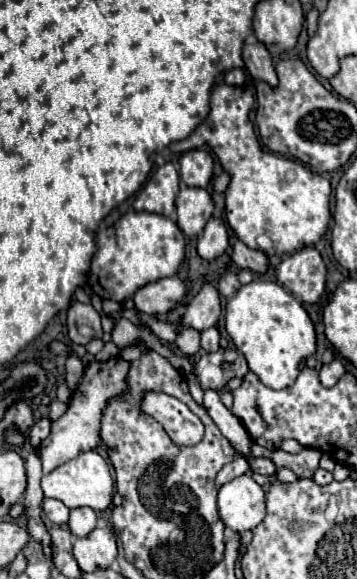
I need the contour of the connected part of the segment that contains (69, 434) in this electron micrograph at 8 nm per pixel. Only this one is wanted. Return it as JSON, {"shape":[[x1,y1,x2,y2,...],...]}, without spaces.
{"shape":[[115,356,107,362,91,362,85,368,85,376,83,376,81,384,77,386,77,390,73,392,73,398,69,402,69,410,57,422,53,422,51,434,37,448,41,466,43,466,43,474,49,474,57,466,69,462,79,452,93,450,101,444,101,438,99,438,101,422,99,420,103,414,103,408,109,398,119,396,127,388,127,384,125,384,127,372,129,372,129,362,125,362,121,356]]}

